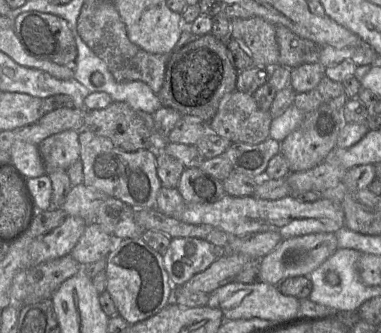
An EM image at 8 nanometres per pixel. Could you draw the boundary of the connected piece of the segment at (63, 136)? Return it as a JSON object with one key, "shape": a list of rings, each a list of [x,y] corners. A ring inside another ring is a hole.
{"shape":[[[65,130],[53,134],[38,145],[46,172],[65,169],[80,157],[79,131]]]}

